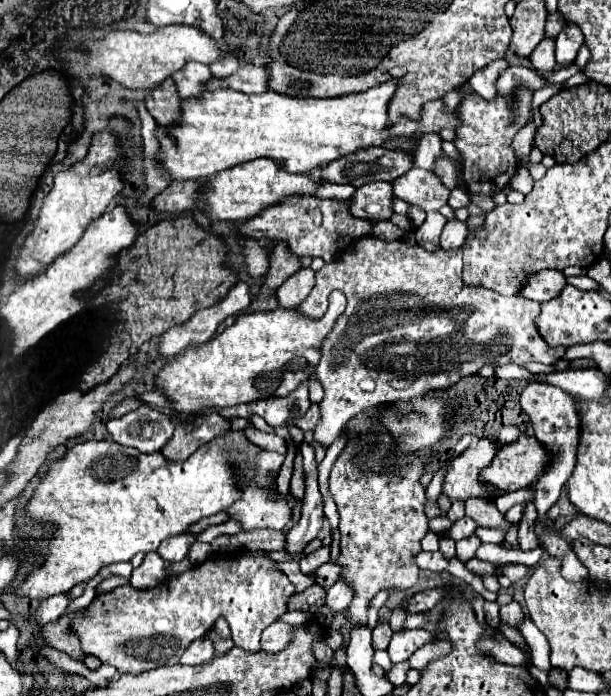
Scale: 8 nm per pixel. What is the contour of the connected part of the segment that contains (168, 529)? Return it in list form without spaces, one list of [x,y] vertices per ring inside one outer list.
[[[243,432],[223,434],[209,444],[193,452],[183,464],[169,464],[161,452],[141,454],[135,448],[127,448],[115,442],[77,442],[65,452],[63,458],[51,462],[49,470],[39,480],[29,504],[25,506],[25,516],[37,524],[51,524],[53,536],[49,540],[49,550],[41,566],[35,566],[27,578],[13,590],[19,598],[41,600],[57,594],[69,592],[75,584],[93,578],[103,564],[127,562],[137,552],[155,552],[161,540],[185,532],[197,520],[217,514],[241,498],[237,488],[237,476],[233,474],[233,462],[225,456],[225,450],[239,450],[245,454],[257,454],[261,448],[253,446]]]

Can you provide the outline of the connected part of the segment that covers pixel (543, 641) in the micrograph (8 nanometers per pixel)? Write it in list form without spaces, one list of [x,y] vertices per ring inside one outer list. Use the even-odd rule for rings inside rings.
[[[527,616],[519,624],[519,632],[527,640],[527,644],[531,646],[531,664],[549,672],[551,664],[549,664],[549,642],[547,642],[547,638],[537,630],[537,626]]]

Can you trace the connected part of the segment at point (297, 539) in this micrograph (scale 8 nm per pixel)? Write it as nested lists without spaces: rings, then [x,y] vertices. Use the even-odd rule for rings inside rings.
[[[303,440],[299,444],[305,464],[305,500],[303,500],[303,512],[299,524],[287,534],[287,546],[285,552],[289,554],[301,554],[303,548],[317,536],[323,524],[323,500],[317,488],[317,468],[315,468],[315,452],[313,448]]]

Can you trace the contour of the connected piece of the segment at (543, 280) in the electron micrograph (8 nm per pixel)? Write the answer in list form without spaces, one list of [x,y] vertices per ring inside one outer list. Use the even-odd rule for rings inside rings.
[[[543,270],[539,274],[531,274],[523,282],[523,290],[519,296],[535,300],[535,302],[547,302],[549,298],[555,298],[565,286],[565,276],[559,270]]]

